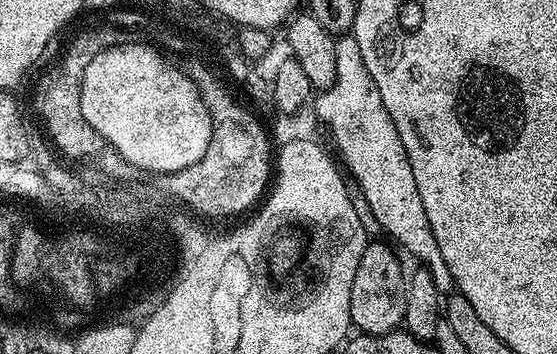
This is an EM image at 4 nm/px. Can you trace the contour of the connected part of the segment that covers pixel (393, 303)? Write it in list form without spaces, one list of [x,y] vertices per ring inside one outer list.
[[[372,240],[365,245],[362,260],[358,260],[358,272],[354,272],[354,288],[350,292],[352,325],[360,334],[391,334],[403,323],[406,270],[400,267],[399,257],[401,258],[401,255],[387,241]]]

